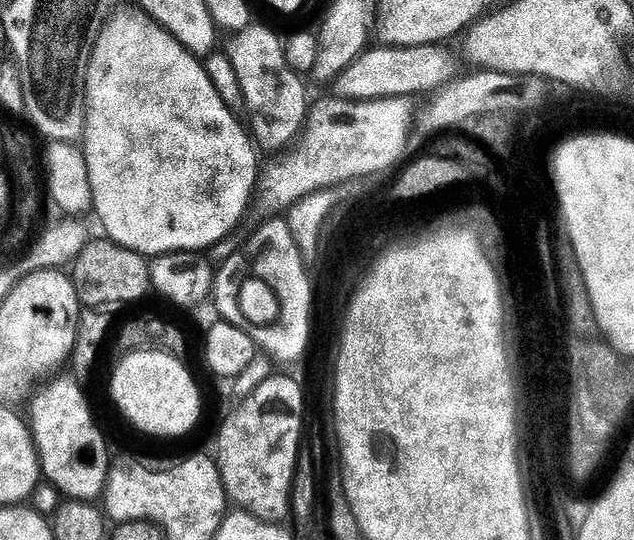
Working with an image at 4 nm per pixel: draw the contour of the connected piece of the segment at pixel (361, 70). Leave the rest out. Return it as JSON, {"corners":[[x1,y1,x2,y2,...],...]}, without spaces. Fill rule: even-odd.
{"corners":[[438,46,419,47,376,47,377,49,366,50,356,58,338,77,335,88,336,92,343,98,351,100,385,99,387,97,414,97,419,93,427,93,435,89,440,90,447,85,454,76,454,65,452,61,441,52]]}

